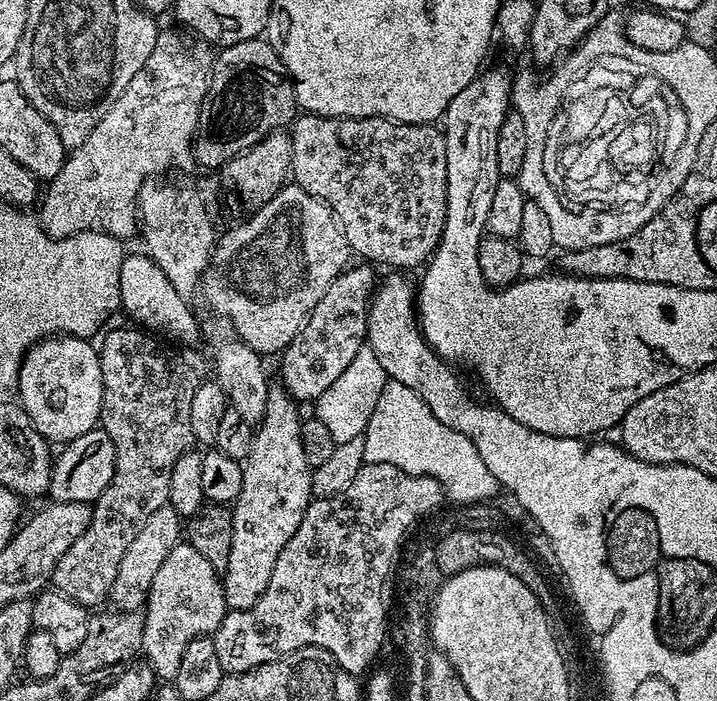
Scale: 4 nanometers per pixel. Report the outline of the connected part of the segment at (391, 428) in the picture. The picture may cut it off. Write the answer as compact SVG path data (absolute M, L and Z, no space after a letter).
M388 380L365 429L365 464L389 464L412 476L429 476L444 487L447 499L478 504L497 495L494 474L486 470L486 462L478 454L474 442L458 430L438 422L434 414L418 398L410 386Z

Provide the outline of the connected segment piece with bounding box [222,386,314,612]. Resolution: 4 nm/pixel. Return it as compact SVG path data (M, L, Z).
M282 386L268 390L266 414L252 437L252 453L243 461L242 494L232 508L234 538L230 542L230 562L222 574L227 607L234 612L253 608L270 586L274 562L282 546L294 538L302 518L312 503L312 473L302 442L302 415L297 401Z

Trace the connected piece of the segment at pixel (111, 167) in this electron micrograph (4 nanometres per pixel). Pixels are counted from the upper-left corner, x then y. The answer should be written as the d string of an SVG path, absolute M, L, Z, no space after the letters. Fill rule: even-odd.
M161 31L150 58L146 58L146 66L134 74L130 86L122 90L122 98L118 98L118 102L106 110L102 122L90 130L90 138L67 153L62 170L58 170L56 177L47 181L38 204L38 219L44 233L52 240L70 238L80 232L105 232L116 240L128 242L138 232L140 187L147 180L171 173L168 172L171 168L193 167L192 141L200 125L200 111L208 98L214 48L195 34L179 31Z

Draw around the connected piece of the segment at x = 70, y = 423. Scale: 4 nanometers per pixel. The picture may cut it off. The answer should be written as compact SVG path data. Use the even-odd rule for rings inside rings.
M61 335L59 338L41 340L29 350L24 357L24 365L20 367L18 385L19 403L32 419L32 424L49 442L67 442L86 434L97 427L100 422L100 408L103 406L102 366L97 345L91 339L79 340L77 336Z

